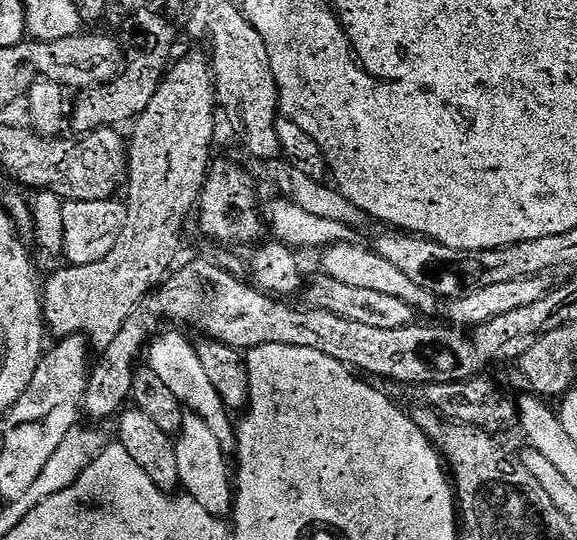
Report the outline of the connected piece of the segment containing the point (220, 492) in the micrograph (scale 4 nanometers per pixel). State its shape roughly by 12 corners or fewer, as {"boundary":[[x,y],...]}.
{"boundary":[[202,415],[182,417],[178,483],[212,517],[232,515],[227,456]]}

